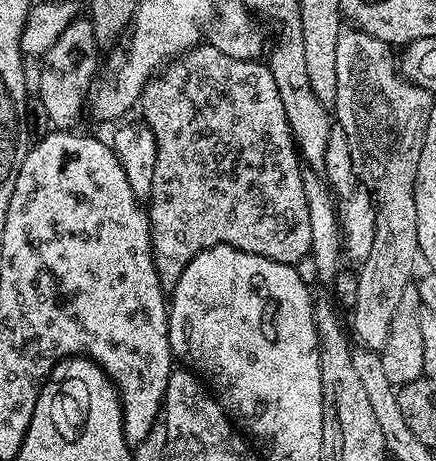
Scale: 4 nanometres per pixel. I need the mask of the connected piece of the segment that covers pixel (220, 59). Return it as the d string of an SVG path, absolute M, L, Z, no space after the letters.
M201 43L196 48L188 50L187 53L181 53L167 68L153 76L148 86L140 92L139 109L141 115L144 116L141 117L143 124L148 125L150 131L154 131L154 139L158 143L158 159L154 165L154 187L150 198L152 206L149 204L146 212L148 222L152 224L152 258L156 264L161 285L175 286L176 280L192 262L193 257L197 257L202 251L213 249L215 245L229 245L246 251L250 255L258 255L293 267L303 256L311 254L310 207L306 203L305 170L302 168L302 158L296 150L296 143L292 140L286 107L282 105L282 95L278 93L278 83L274 83L274 75L268 70L267 64L259 60L230 59L230 55L222 55L222 51L218 51L212 45Z

